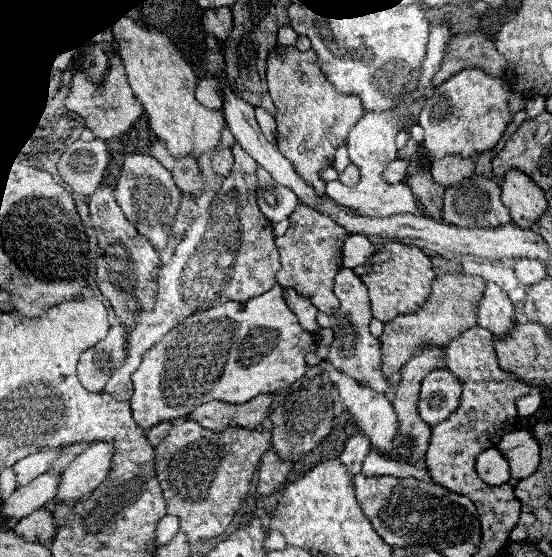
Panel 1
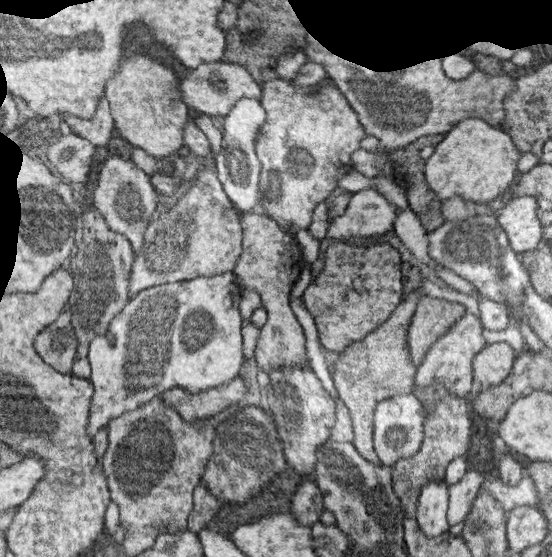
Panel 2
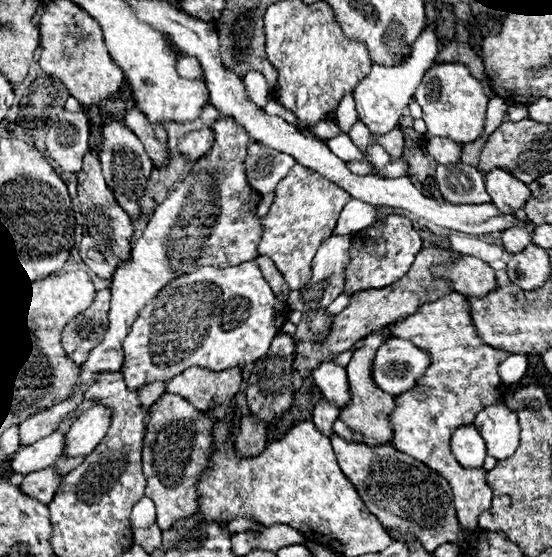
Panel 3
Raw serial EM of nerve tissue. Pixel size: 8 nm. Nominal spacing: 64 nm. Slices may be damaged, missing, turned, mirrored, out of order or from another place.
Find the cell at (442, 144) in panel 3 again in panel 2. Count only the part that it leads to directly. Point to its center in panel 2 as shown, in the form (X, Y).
(455, 210)

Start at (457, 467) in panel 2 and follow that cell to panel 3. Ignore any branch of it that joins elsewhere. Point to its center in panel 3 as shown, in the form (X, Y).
(514, 369)

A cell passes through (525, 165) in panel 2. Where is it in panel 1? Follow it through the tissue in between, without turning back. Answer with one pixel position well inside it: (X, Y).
(535, 106)

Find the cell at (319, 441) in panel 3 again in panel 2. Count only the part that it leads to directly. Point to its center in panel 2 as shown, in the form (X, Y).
(277, 543)

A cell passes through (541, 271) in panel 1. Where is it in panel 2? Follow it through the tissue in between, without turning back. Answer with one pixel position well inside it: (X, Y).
(494, 317)

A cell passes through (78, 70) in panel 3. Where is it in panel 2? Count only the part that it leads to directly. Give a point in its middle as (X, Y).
(98, 130)

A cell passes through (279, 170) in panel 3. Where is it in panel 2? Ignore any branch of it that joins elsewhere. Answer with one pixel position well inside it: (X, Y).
(238, 169)

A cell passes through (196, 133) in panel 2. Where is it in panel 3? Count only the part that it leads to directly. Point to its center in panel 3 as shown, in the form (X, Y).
(197, 144)

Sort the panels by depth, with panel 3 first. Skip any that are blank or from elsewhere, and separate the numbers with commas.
3, 1, 2

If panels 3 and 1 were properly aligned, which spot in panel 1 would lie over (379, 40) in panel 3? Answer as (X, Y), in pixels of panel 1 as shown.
(374, 78)

